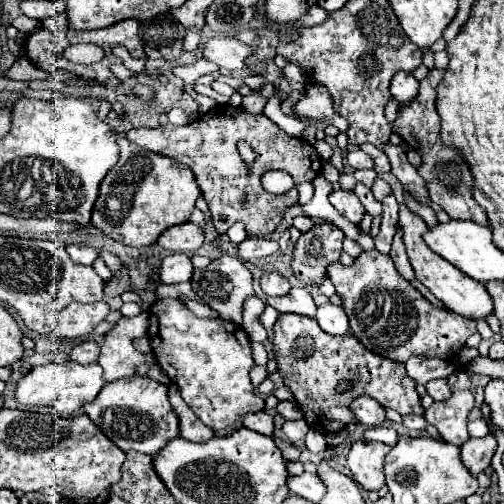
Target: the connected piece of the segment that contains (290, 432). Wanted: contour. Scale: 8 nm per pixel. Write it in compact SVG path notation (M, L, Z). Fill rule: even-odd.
M286 420L284 422L284 434L286 434L286 438L288 438L288 442L292 442L292 444L296 444L298 440L302 440L304 436L306 436L306 432L310 430L308 428L308 424L306 424L306 420Z

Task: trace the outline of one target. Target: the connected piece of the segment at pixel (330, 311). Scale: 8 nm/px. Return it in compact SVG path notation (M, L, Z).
M336 304L318 306L316 320L318 320L320 328L324 332L332 334L332 336L348 334L348 316L346 316L346 312L344 312L342 306L336 306Z

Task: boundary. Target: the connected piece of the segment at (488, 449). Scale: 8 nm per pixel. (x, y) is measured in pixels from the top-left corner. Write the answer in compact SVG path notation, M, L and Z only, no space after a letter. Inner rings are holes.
M492 434L484 436L484 438L470 438L460 448L460 460L476 476L490 466L490 460L492 460L496 448L498 448L498 444Z

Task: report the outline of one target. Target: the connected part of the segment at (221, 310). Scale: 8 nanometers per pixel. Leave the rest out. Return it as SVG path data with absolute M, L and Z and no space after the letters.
M224 254L222 258L212 260L206 268L194 270L194 276L192 276L190 282L192 282L192 288L194 288L196 296L202 298L204 304L214 308L220 314L220 318L236 322L236 324L242 322L242 304L244 304L246 296L254 294L254 290L252 290L252 274L244 266L244 262Z

